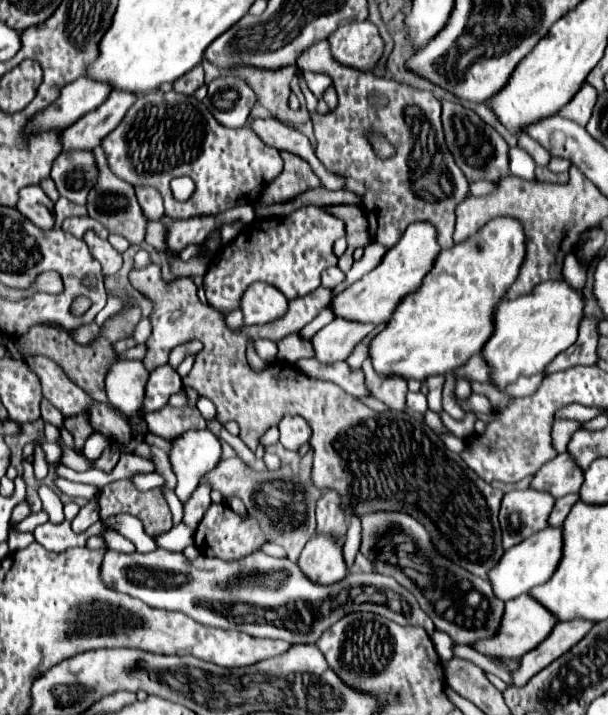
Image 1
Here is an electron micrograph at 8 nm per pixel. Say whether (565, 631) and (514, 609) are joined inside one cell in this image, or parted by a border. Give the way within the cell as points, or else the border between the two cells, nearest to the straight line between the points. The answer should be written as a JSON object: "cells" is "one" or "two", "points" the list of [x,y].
{"cells":"two","points":[[520,659],[531,650],[537,648],[543,640],[546,640],[558,621]]}

